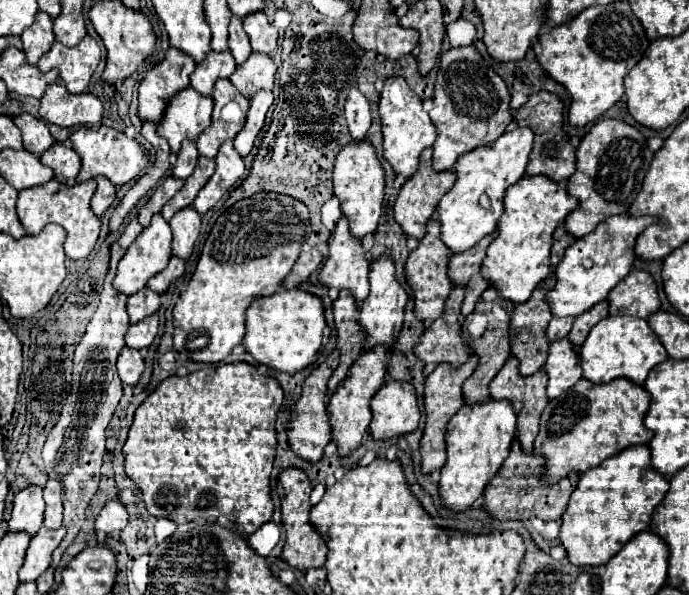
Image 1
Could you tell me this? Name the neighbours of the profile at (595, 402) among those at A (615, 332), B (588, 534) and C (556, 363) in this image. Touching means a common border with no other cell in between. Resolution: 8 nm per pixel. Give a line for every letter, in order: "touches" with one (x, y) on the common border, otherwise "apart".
A: touches (612, 379)
B: touches (610, 457)
C: touches (567, 389)

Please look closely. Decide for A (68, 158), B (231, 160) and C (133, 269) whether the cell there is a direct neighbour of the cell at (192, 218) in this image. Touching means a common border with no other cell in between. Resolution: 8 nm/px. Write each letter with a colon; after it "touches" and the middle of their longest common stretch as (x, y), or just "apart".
A: apart
B: touches (196, 210)
C: touches (171, 236)

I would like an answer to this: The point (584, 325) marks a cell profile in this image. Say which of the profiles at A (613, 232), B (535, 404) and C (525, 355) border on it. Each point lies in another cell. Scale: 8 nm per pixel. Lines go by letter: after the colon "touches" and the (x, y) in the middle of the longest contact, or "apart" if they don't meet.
A: touches (590, 308)
B: apart
C: apart

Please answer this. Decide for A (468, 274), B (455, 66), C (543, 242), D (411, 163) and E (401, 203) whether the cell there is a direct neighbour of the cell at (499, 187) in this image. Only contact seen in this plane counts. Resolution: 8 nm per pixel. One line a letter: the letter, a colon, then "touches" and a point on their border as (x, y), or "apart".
A: touches (474, 244)
B: touches (477, 148)
C: touches (502, 201)
D: apart
E: touches (445, 193)

